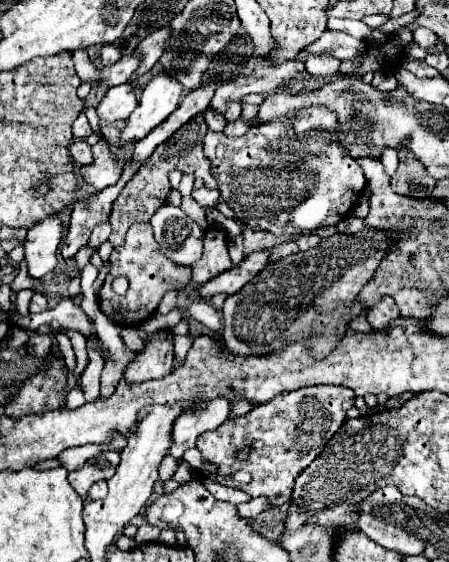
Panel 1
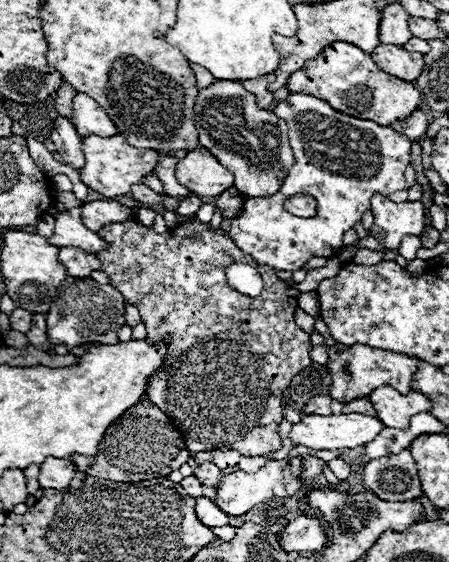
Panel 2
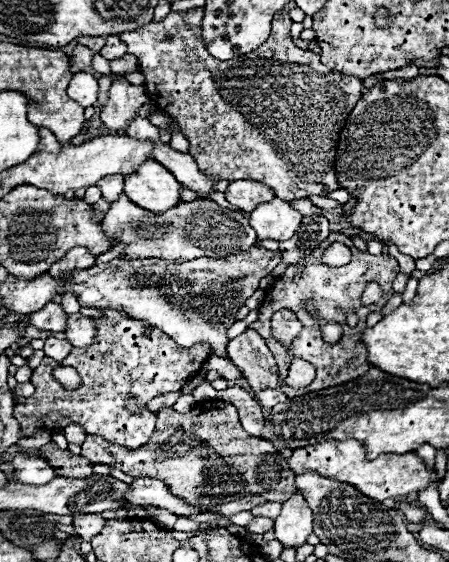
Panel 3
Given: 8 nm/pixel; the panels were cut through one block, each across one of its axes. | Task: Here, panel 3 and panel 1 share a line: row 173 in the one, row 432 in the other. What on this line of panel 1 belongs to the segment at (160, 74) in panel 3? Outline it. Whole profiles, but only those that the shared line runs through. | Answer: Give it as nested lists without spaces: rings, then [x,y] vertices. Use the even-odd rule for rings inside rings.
[[[308,386],[284,392],[284,396],[278,396],[272,404],[260,404],[244,416],[230,418],[216,430],[198,436],[198,450],[204,460],[214,464],[218,470],[214,474],[198,470],[198,476],[230,486],[230,474],[244,470],[250,474],[250,482],[234,480],[236,488],[252,498],[268,498],[270,508],[288,504],[296,476],[322,452],[326,442],[342,426],[346,410],[354,406],[354,398],[354,392],[344,386]],[[244,450],[248,456],[238,460],[236,456]]]

